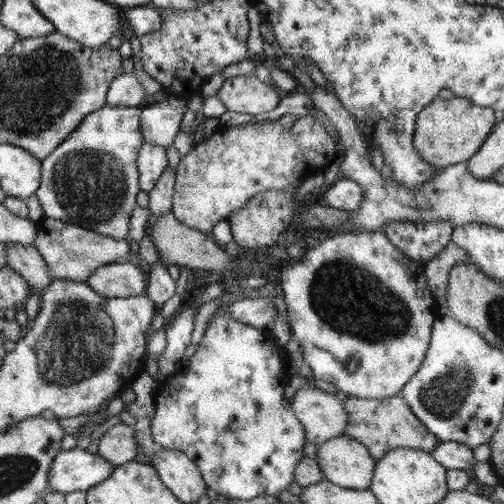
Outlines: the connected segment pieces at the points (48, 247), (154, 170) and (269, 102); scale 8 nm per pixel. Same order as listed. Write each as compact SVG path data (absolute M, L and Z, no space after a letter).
M46 216L38 222L38 232L32 240L32 245L40 251L40 256L48 264L52 279L85 282L98 267L106 264L131 263L142 266L140 253L132 253L130 243L126 239L104 236L64 220Z
M144 141L138 152L138 184L140 190L150 192L154 188L157 180L162 176L162 172L168 166L167 147L156 145L150 141Z
M240 75L227 78L217 95L228 111L246 114L270 112L280 104L280 90L266 84L256 75Z

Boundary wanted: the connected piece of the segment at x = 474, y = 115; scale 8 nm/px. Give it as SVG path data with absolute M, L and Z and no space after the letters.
M438 96L416 116L416 130L412 142L414 149L420 153L420 158L439 168L467 162L492 132L496 124L494 112L492 108L478 106L462 97L441 99Z

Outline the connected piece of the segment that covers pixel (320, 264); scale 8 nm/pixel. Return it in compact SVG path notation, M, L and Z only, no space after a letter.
M342 231L334 233L326 238L320 246L308 250L304 262L298 262L294 266L280 272L280 284L283 287L284 299L287 306L288 322L292 333L292 338L296 339L300 345L302 360L306 360L310 365L313 375L318 380L331 382L337 390L342 390L346 394L362 399L386 399L400 394L404 385L416 374L426 356L431 342L431 333L434 321L438 318L438 307L431 291L427 286L427 279L424 273L424 264L416 263L412 258L404 256L380 231Z

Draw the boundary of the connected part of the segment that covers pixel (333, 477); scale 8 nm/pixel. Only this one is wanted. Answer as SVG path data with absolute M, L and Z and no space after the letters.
M346 434L318 444L310 453L318 461L326 480L354 490L370 488L376 459L368 447Z

